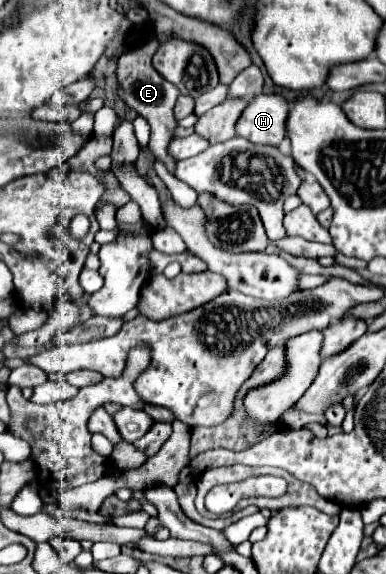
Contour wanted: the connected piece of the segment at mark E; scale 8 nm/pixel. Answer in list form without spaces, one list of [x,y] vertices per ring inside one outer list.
[[[153,40],[153,42],[147,42],[145,46],[141,48],[135,48],[135,52],[127,52],[119,58],[119,64],[117,64],[117,94],[119,98],[129,106],[133,108],[139,116],[143,116],[149,126],[151,126],[151,136],[149,136],[149,150],[153,152],[155,158],[159,158],[161,162],[165,162],[165,166],[169,168],[171,172],[171,166],[175,166],[175,160],[167,154],[167,144],[173,136],[173,130],[175,130],[175,116],[173,116],[173,106],[175,106],[175,100],[179,96],[179,90],[175,90],[175,86],[171,86],[171,82],[167,82],[153,66],[151,66],[151,56],[155,54],[159,42]]]

